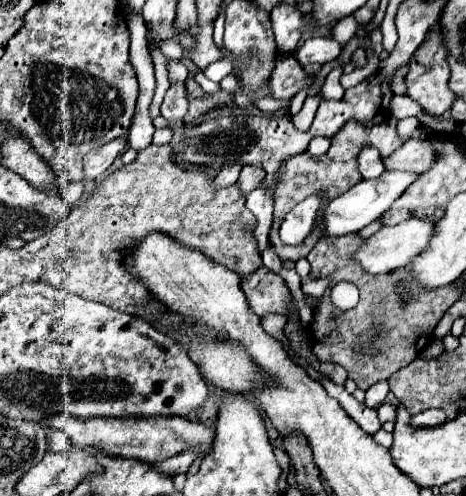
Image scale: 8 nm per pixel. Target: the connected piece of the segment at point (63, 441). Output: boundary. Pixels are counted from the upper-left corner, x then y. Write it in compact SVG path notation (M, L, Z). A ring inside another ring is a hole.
M47 429L47 437L49 437L49 449L51 451L69 451L73 447L73 443L59 431L49 431Z

